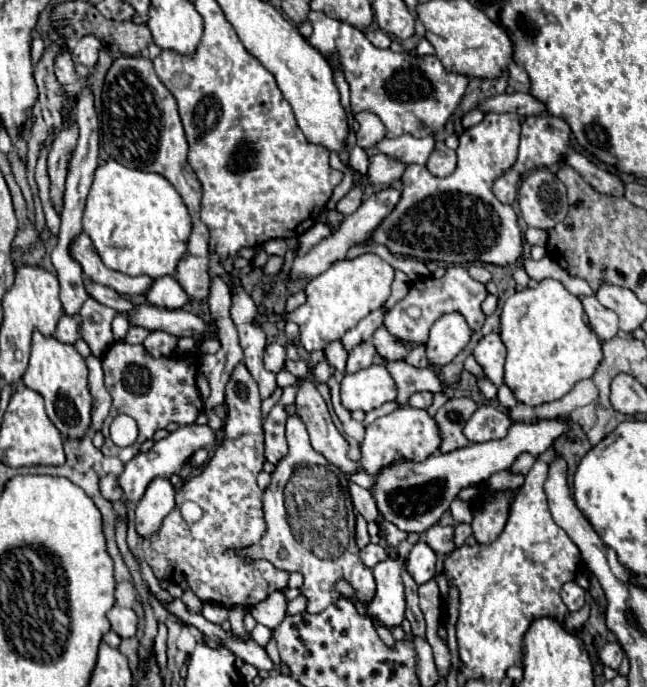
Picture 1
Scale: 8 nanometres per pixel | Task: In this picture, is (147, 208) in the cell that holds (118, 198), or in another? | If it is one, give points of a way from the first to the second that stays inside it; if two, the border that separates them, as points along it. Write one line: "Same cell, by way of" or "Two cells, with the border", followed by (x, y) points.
Same cell, by way of (132, 201)

